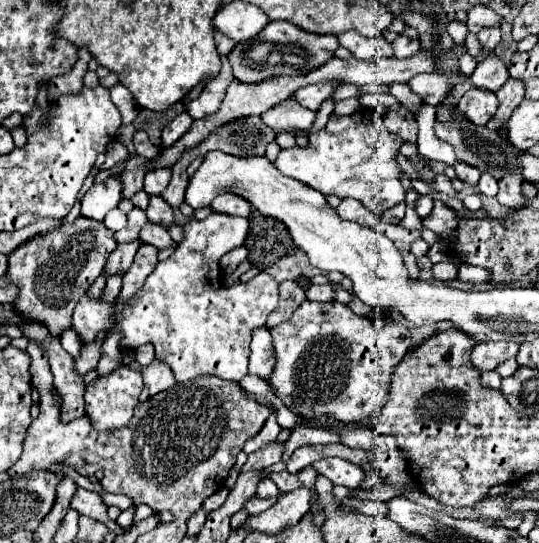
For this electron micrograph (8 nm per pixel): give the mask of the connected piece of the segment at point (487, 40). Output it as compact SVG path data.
M486 27L486 29L482 29L482 31L478 33L478 39L480 39L480 43L484 45L484 53L478 55L476 61L482 61L482 59L488 57L488 51L494 49L494 47L500 43L500 27Z

